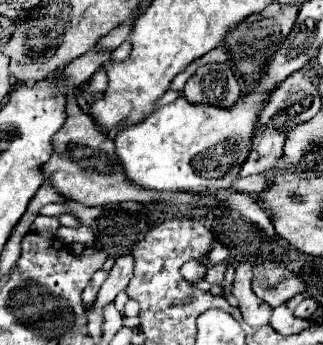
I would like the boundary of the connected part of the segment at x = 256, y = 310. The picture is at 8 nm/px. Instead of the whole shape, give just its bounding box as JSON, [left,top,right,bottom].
[232,263,272,327]

